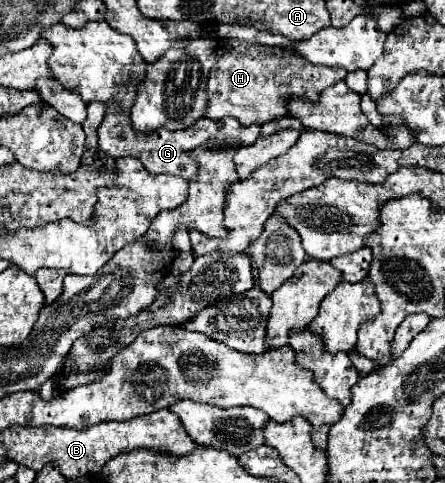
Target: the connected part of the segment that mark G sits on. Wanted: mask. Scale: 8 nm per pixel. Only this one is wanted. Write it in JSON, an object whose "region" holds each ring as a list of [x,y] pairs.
{"region":[[[114,100],[106,108],[106,116],[98,128],[100,150],[112,158],[120,158],[120,156],[138,158],[150,174],[176,174],[176,176],[190,180],[196,174],[196,162],[190,158],[188,152],[194,150],[196,146],[204,144],[206,140],[222,140],[222,142],[238,140],[242,146],[246,146],[246,144],[252,144],[260,136],[260,126],[246,126],[244,128],[236,118],[222,118],[222,120],[200,118],[198,122],[194,122],[194,126],[188,126],[188,128],[176,130],[176,132],[170,132],[166,128],[158,128],[152,134],[150,132],[148,134],[136,132],[132,128],[130,116],[124,114],[118,106],[120,104]]]}

